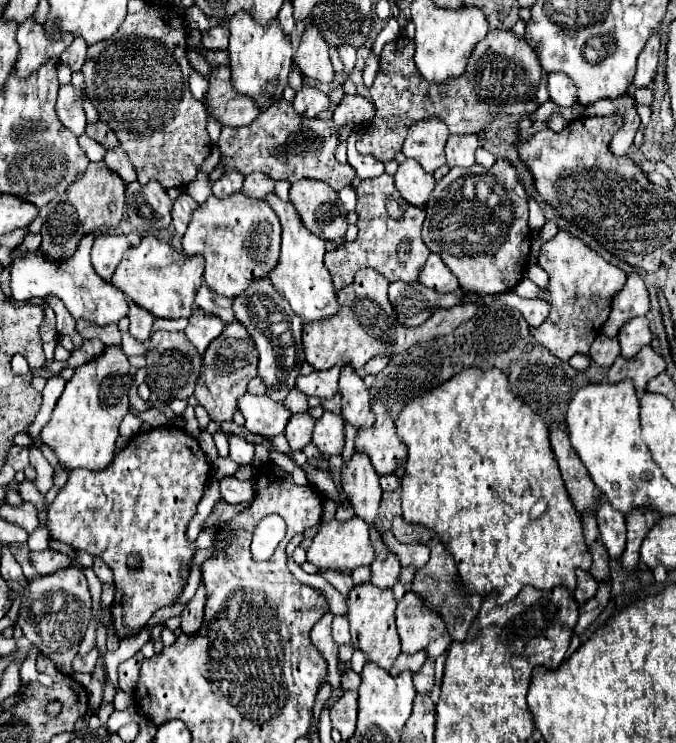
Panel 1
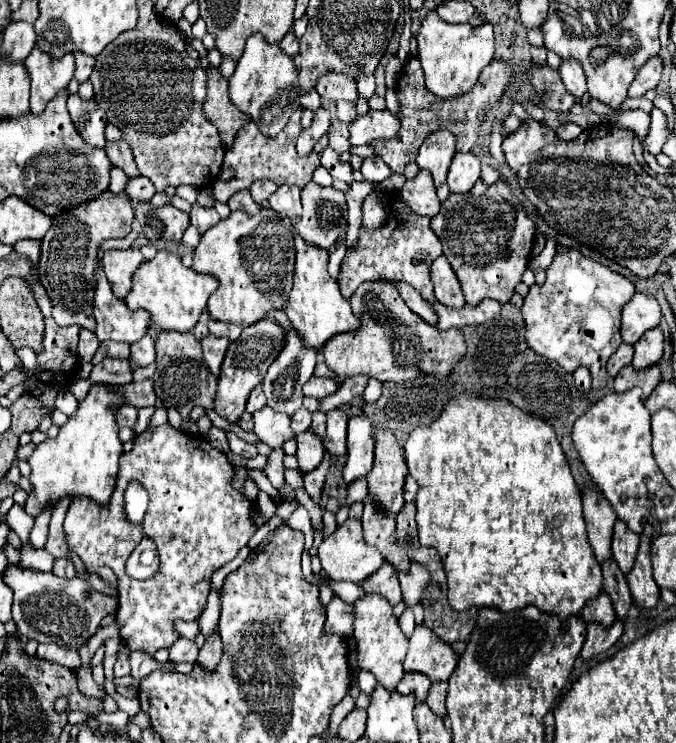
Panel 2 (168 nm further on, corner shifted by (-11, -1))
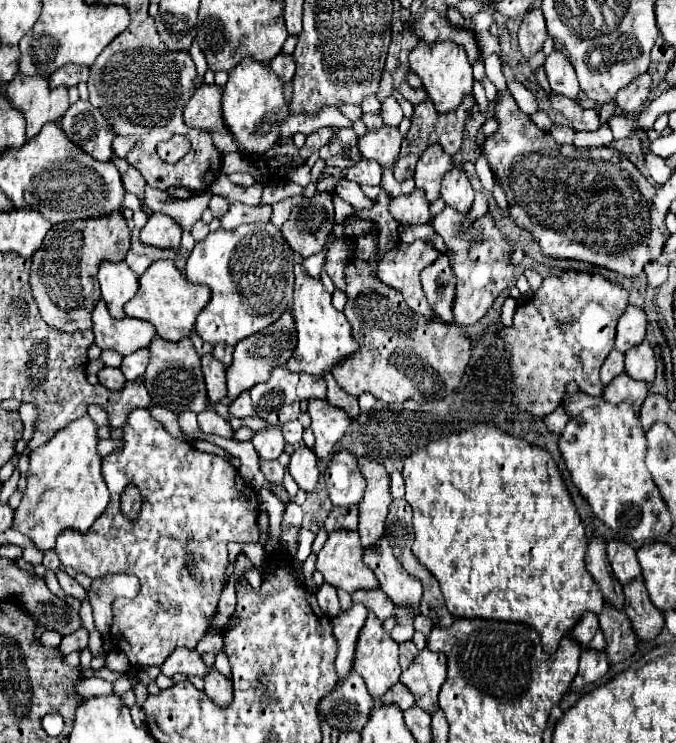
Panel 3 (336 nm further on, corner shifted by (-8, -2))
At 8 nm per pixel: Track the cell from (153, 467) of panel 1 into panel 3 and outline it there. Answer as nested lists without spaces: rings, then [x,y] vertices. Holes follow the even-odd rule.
[[[134,409],[124,427],[122,427],[122,441],[124,441],[124,447],[122,451],[118,453],[110,453],[102,459],[102,471],[104,471],[104,481],[110,489],[110,505],[106,507],[106,511],[96,519],[88,533],[62,533],[58,537],[58,543],[56,543],[56,553],[60,557],[60,563],[64,567],[70,567],[78,573],[84,573],[88,575],[90,579],[102,579],[106,575],[114,575],[114,573],[130,573],[130,575],[136,575],[140,579],[140,593],[136,599],[114,599],[112,601],[112,615],[114,615],[114,621],[112,621],[112,627],[110,627],[110,637],[112,637],[112,643],[114,647],[122,649],[130,661],[132,667],[136,669],[146,669],[146,667],[160,667],[166,657],[178,649],[178,647],[186,647],[186,649],[196,649],[196,645],[200,643],[200,639],[208,633],[210,629],[210,621],[212,617],[218,613],[218,599],[220,599],[220,593],[224,591],[224,579],[226,579],[226,567],[230,565],[228,561],[228,549],[226,545],[230,541],[234,543],[258,543],[260,539],[260,533],[258,533],[258,527],[256,527],[256,517],[258,517],[258,499],[256,499],[256,491],[252,485],[244,485],[244,479],[240,477],[240,473],[220,455],[214,455],[214,453],[202,453],[202,451],[194,451],[186,441],[178,441],[174,437],[168,435],[168,431],[148,413],[148,409]],[[130,485],[136,485],[140,489],[140,495],[142,495],[142,509],[138,513],[138,521],[130,521],[128,517],[124,517],[124,513],[120,511],[120,495],[122,491]]]

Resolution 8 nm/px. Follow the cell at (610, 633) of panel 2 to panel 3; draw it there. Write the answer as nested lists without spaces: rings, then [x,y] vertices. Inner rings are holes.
[[[584,649],[580,657],[580,669],[572,681],[572,691],[582,689],[588,683],[598,681],[608,673],[608,661],[604,653],[592,653],[592,649]]]

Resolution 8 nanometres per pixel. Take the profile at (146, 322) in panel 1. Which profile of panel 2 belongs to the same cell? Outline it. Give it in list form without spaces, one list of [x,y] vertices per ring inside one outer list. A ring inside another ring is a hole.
[[[151,324],[147,328],[149,332],[145,332],[145,336],[141,340],[137,340],[135,344],[131,344],[131,368],[135,370],[137,366],[147,366],[155,360],[155,338],[159,336],[159,328],[155,324]]]

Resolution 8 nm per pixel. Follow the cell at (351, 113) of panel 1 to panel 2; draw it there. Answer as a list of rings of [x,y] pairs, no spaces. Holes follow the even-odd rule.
[[[387,108],[367,110],[365,114],[357,114],[357,118],[349,122],[349,142],[359,146],[375,138],[393,138],[397,130],[399,120]]]

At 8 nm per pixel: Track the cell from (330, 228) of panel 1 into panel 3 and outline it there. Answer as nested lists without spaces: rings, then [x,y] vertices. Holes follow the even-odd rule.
[[[316,193],[298,203],[288,221],[282,225],[282,235],[300,257],[316,255],[324,249],[334,227],[334,205],[328,193]]]

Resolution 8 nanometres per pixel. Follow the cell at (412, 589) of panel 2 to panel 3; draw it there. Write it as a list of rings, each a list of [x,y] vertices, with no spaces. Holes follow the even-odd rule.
[[[396,609],[396,617],[398,617],[398,625],[392,629],[392,639],[396,643],[406,643],[406,641],[412,641],[412,635],[414,635],[414,627],[412,627],[412,619],[414,617],[408,617],[408,613],[400,613],[400,609]]]

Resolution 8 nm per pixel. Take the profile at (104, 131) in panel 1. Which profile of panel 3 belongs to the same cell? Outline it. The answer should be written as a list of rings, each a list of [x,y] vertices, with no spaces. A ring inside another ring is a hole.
[[[112,157],[114,165],[118,167],[120,175],[122,175],[122,181],[124,181],[124,187],[126,191],[134,193],[138,199],[144,199],[144,189],[146,189],[146,181],[144,177],[140,175],[138,169],[134,169],[132,165],[128,165],[126,159],[120,159],[120,157]]]

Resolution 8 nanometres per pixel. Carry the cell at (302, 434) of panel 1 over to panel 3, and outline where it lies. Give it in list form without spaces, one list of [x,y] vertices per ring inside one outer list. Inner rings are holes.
[[[296,447],[296,451],[292,453],[288,471],[302,491],[312,491],[318,483],[318,461],[312,449]]]

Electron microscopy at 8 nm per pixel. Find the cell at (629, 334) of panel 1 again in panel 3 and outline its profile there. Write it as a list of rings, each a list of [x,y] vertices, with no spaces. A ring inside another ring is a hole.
[[[642,341],[640,345],[624,353],[624,371],[632,379],[640,379],[652,385],[654,373],[656,373],[656,359],[654,359],[654,351],[648,341]]]

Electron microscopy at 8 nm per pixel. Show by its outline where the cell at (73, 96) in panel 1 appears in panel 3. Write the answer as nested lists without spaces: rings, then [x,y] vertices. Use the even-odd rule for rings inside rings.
[[[76,101],[66,111],[64,119],[60,121],[64,135],[80,147],[84,153],[92,155],[98,161],[112,159],[112,141],[116,135],[110,131],[108,121],[88,101]]]

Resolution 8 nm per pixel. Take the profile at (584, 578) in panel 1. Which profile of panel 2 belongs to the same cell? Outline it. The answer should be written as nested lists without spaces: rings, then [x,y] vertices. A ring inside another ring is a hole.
[[[601,592],[597,598],[593,598],[593,600],[589,600],[589,602],[585,604],[585,608],[581,610],[581,618],[583,618],[585,622],[599,620],[603,626],[613,624],[615,612],[613,612],[613,602],[611,602],[611,598],[609,598],[605,592]]]

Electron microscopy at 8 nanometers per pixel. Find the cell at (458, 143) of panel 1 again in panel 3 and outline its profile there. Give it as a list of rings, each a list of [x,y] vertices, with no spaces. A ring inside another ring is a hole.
[[[452,169],[444,175],[440,197],[444,199],[444,203],[448,207],[456,209],[458,213],[466,213],[470,209],[470,205],[474,201],[474,191],[472,191],[470,181],[464,175],[464,171]]]

